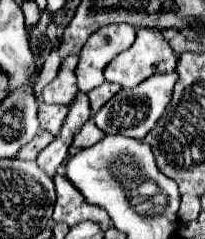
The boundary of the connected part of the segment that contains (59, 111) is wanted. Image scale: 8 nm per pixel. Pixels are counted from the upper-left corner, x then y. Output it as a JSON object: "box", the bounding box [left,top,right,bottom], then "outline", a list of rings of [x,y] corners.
{"box":[37,102,69,134],"outline":[[[41,102],[37,110],[39,128],[49,134],[57,134],[57,130],[61,130],[61,122],[65,122],[67,112],[69,112],[67,106],[51,106],[51,104]]]}

